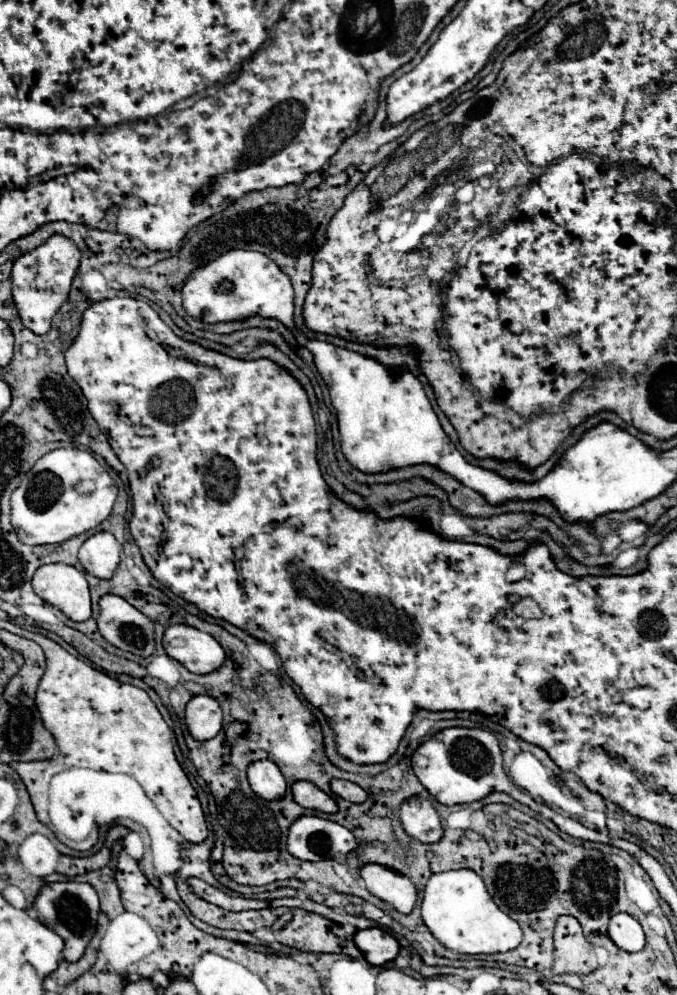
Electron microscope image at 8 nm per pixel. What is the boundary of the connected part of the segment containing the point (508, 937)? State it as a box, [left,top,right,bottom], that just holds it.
[422,870,522,954]

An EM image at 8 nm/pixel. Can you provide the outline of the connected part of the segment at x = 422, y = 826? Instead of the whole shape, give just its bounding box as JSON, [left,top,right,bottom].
[400,796,444,844]

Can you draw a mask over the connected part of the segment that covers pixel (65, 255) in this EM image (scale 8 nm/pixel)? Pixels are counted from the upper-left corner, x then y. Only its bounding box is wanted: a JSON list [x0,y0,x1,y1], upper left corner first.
[12,234,80,334]

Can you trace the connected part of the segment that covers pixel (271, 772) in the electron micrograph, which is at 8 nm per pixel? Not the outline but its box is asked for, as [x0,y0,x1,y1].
[248,760,286,800]

